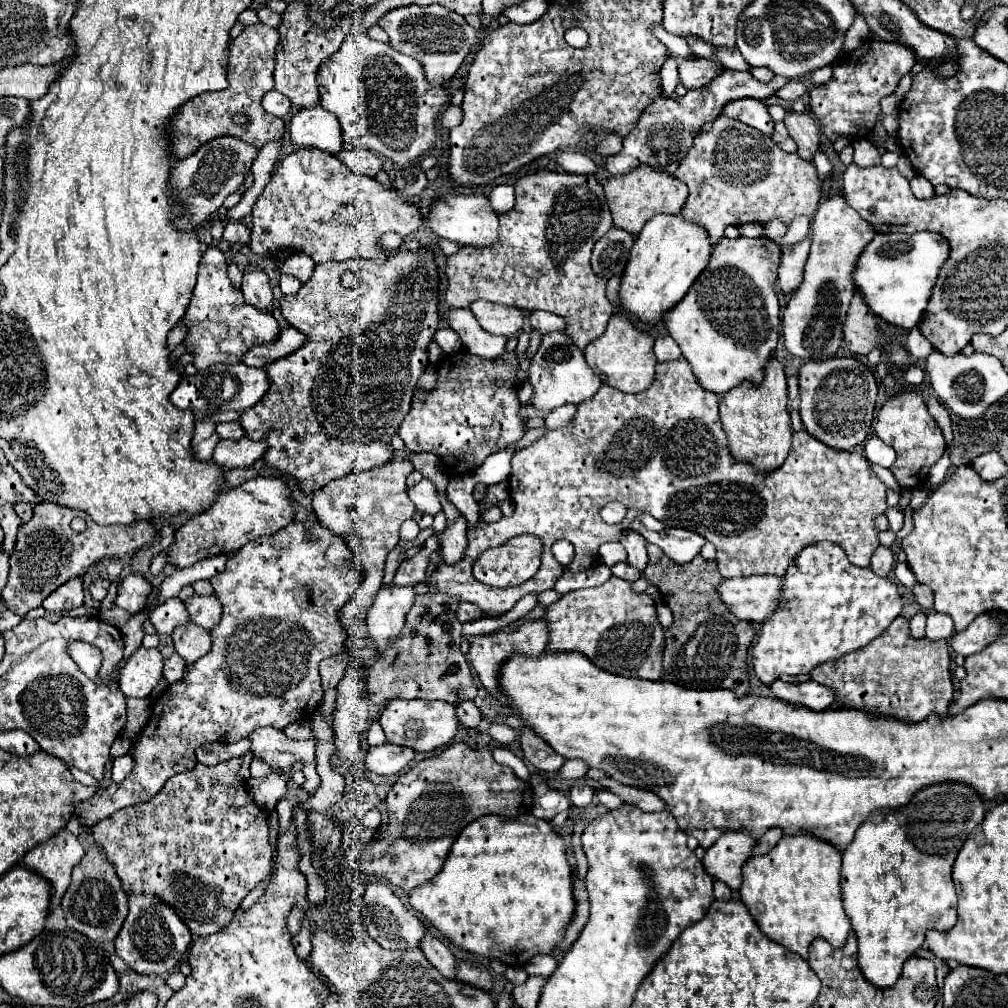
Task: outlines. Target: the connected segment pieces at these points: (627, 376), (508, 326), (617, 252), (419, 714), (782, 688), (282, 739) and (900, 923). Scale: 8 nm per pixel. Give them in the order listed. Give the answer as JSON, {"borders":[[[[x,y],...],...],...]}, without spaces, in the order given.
{"borders":[[[[614,313],[608,321],[606,331],[586,347],[584,357],[590,369],[598,377],[602,377],[602,381],[608,383],[610,387],[622,393],[640,393],[652,385],[654,375],[656,375],[658,361],[652,351],[652,345],[654,345],[652,335],[638,329],[624,313]]],[[[474,301],[470,311],[478,323],[494,335],[512,337],[521,331],[524,325],[524,311],[517,307],[504,307],[490,301]]],[[[616,227],[608,229],[608,233],[596,241],[592,251],[594,273],[604,279],[620,277],[626,267],[632,245],[634,245],[634,237],[630,233]]],[[[396,699],[386,705],[378,723],[382,725],[388,743],[410,747],[414,751],[434,751],[452,741],[458,729],[458,719],[454,715],[454,705],[446,701],[424,701],[424,699]]],[[[774,681],[770,687],[774,697],[790,703],[800,703],[812,711],[824,711],[830,709],[836,701],[836,693],[816,681],[806,683],[786,683],[786,681]]],[[[260,727],[248,735],[252,747],[252,757],[258,757],[272,769],[282,773],[290,773],[290,765],[294,761],[312,761],[316,755],[316,741],[294,741],[284,735],[284,731],[274,727]]],[[[940,783],[922,789],[922,793],[916,793],[904,807],[870,813],[858,827],[854,841],[842,855],[840,885],[844,911],[858,939],[858,967],[870,985],[878,989],[892,987],[902,973],[904,961],[922,947],[928,929],[948,931],[956,925],[958,897],[950,873],[966,837],[982,823],[982,819],[984,805],[980,795],[962,783]]]]}

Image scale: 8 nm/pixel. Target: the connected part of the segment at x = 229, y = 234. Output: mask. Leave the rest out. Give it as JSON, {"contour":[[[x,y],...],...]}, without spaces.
{"contour":[[[228,221],[226,227],[224,227],[224,241],[228,241],[230,245],[232,243],[248,245],[248,241],[250,241],[250,229],[246,225],[242,225],[242,223]]]}

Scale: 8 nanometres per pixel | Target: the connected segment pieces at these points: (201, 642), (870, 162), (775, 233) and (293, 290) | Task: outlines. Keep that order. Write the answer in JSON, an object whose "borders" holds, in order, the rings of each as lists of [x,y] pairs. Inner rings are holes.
{"borders":[[[[184,623],[172,631],[176,653],[186,661],[192,663],[198,657],[206,655],[210,651],[210,633],[206,629],[200,629],[198,625]]],[[[868,139],[854,141],[854,163],[860,167],[880,165],[880,153]]],[[[772,221],[772,223],[764,225],[764,227],[766,227],[766,235],[768,235],[772,241],[780,241],[782,235],[786,233],[786,225],[780,225],[778,221]]],[[[282,275],[280,277],[280,291],[282,291],[282,295],[296,295],[300,287],[302,287],[302,283],[296,277],[290,277],[290,275]]]]}

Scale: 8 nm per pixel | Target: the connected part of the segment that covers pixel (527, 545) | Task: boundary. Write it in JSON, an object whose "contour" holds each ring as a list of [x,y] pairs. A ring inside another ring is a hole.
{"contour":[[[520,535],[508,545],[488,549],[474,565],[474,577],[492,587],[514,587],[532,579],[540,567],[542,547],[538,537]]]}

